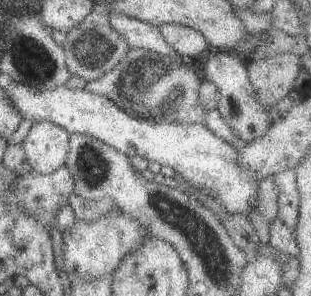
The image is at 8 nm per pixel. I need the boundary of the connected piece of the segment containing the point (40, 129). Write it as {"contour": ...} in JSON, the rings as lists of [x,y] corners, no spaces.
{"contour":[[[35,122],[22,145],[26,159],[38,175],[54,173],[64,166],[69,153],[69,133],[52,122]]]}

